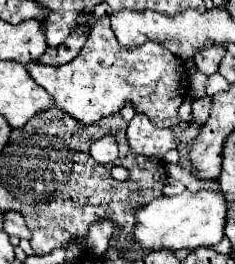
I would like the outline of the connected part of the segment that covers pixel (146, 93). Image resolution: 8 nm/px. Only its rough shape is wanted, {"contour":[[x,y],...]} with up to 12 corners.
{"contour":[[108,18],[72,62],[32,62],[54,108],[92,124],[130,102],[174,128],[186,66],[156,42],[122,48]]}

